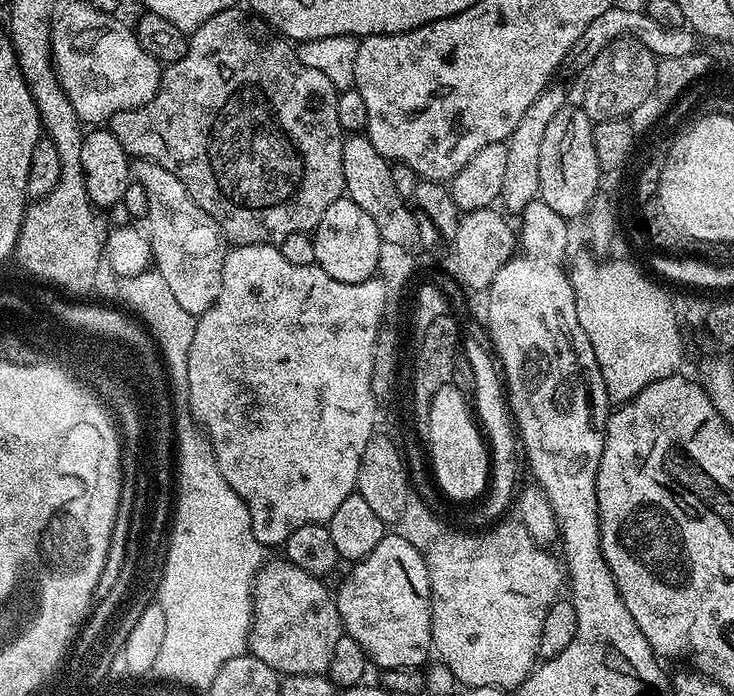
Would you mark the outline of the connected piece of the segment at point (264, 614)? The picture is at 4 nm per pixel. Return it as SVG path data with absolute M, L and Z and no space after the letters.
M279 559L273 564L272 561L265 563L252 582L252 624L248 629L248 648L251 655L266 662L266 666L270 666L277 674L319 676L327 673L334 658L334 646L338 646L338 638L342 634L333 593L328 592L321 577L306 574L306 570L298 570L298 566L288 563L287 559Z

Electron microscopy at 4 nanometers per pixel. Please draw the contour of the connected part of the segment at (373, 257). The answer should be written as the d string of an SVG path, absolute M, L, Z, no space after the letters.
M341 198L335 200L322 214L322 222L311 233L314 242L314 254L316 263L330 278L347 284L363 284L365 280L371 280L377 275L379 266L380 249L382 241L378 234L378 226L362 206L358 206L352 200Z

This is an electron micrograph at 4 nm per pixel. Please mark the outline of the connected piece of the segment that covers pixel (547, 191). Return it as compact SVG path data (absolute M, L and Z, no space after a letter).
M565 106L550 118L550 126L546 126L546 134L542 137L542 158L538 161L539 199L562 217L573 218L584 204L588 204L588 196L592 196L592 184L596 184L596 156L592 156L594 146L595 138L591 136L590 121L583 107Z

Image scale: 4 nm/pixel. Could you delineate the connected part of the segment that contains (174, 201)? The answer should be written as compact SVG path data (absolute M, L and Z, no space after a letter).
M137 159L132 164L132 175L135 183L140 183L144 200L148 203L146 232L150 237L155 271L160 273L166 286L170 286L178 306L199 318L214 306L222 290L226 237L214 218L210 218L210 214L190 198L186 186L178 182L170 170L162 170L162 166L149 160Z

